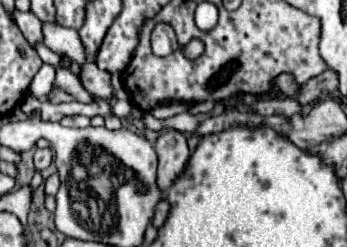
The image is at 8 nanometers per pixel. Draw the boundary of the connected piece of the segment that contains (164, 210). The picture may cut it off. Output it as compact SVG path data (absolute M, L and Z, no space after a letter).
M162 200L162 202L156 206L156 214L154 214L154 220L152 220L152 224L154 224L156 228L162 228L162 226L164 226L164 222L166 222L166 218L168 218L168 210L170 210L170 204L168 204L166 200Z

